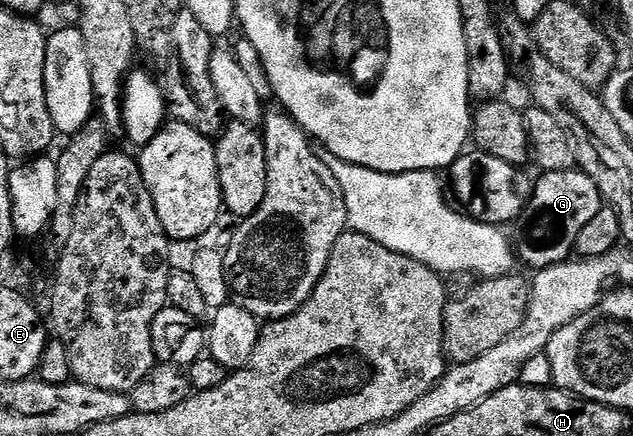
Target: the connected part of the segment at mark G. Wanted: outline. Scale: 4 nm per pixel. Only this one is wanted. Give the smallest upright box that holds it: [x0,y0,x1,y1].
[514,171,602,269]

